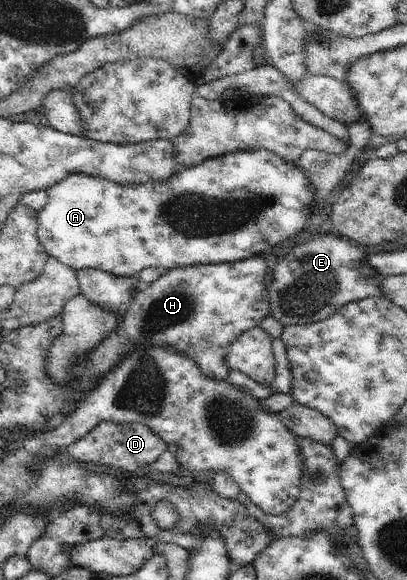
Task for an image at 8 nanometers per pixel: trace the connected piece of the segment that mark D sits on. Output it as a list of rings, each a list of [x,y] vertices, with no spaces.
[[[102,420],[85,436],[70,444],[66,453],[77,462],[110,465],[116,469],[124,469],[130,473],[136,472],[142,466],[154,463],[158,456],[167,450],[167,443],[154,430],[144,422],[118,423]]]

